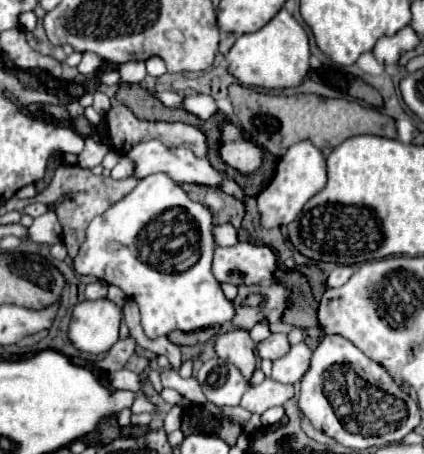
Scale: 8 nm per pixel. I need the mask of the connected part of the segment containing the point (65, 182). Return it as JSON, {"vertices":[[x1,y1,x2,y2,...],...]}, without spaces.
{"vertices":[[60,165,54,173,54,179,50,181,50,185,38,193,32,201,40,201,40,203,54,203,56,205,56,215,60,219,62,225,62,241,68,247,68,255,74,257,78,253,78,247,84,241,84,231,88,227,88,223,104,213,108,207,112,207,116,201,120,201,122,197,126,197,134,187,136,187,138,179,128,177,122,181,114,181,112,177,96,177,92,171,80,169,78,165]]}

